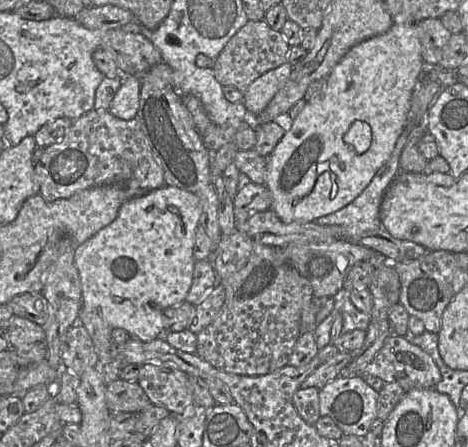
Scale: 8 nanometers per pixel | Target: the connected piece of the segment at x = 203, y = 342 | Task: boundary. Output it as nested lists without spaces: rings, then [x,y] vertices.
[[[235,229],[230,235],[222,234],[222,238],[214,251],[211,260],[217,273],[217,282],[223,284],[225,288],[225,302],[215,320],[197,334],[196,354],[219,371],[242,376],[268,375],[287,366],[295,344],[301,335],[302,314],[304,310],[311,306],[313,300],[313,289],[310,282],[303,277],[291,263],[289,263],[289,261],[281,254],[280,250],[277,250],[277,248],[272,246],[263,245],[238,229]]]

